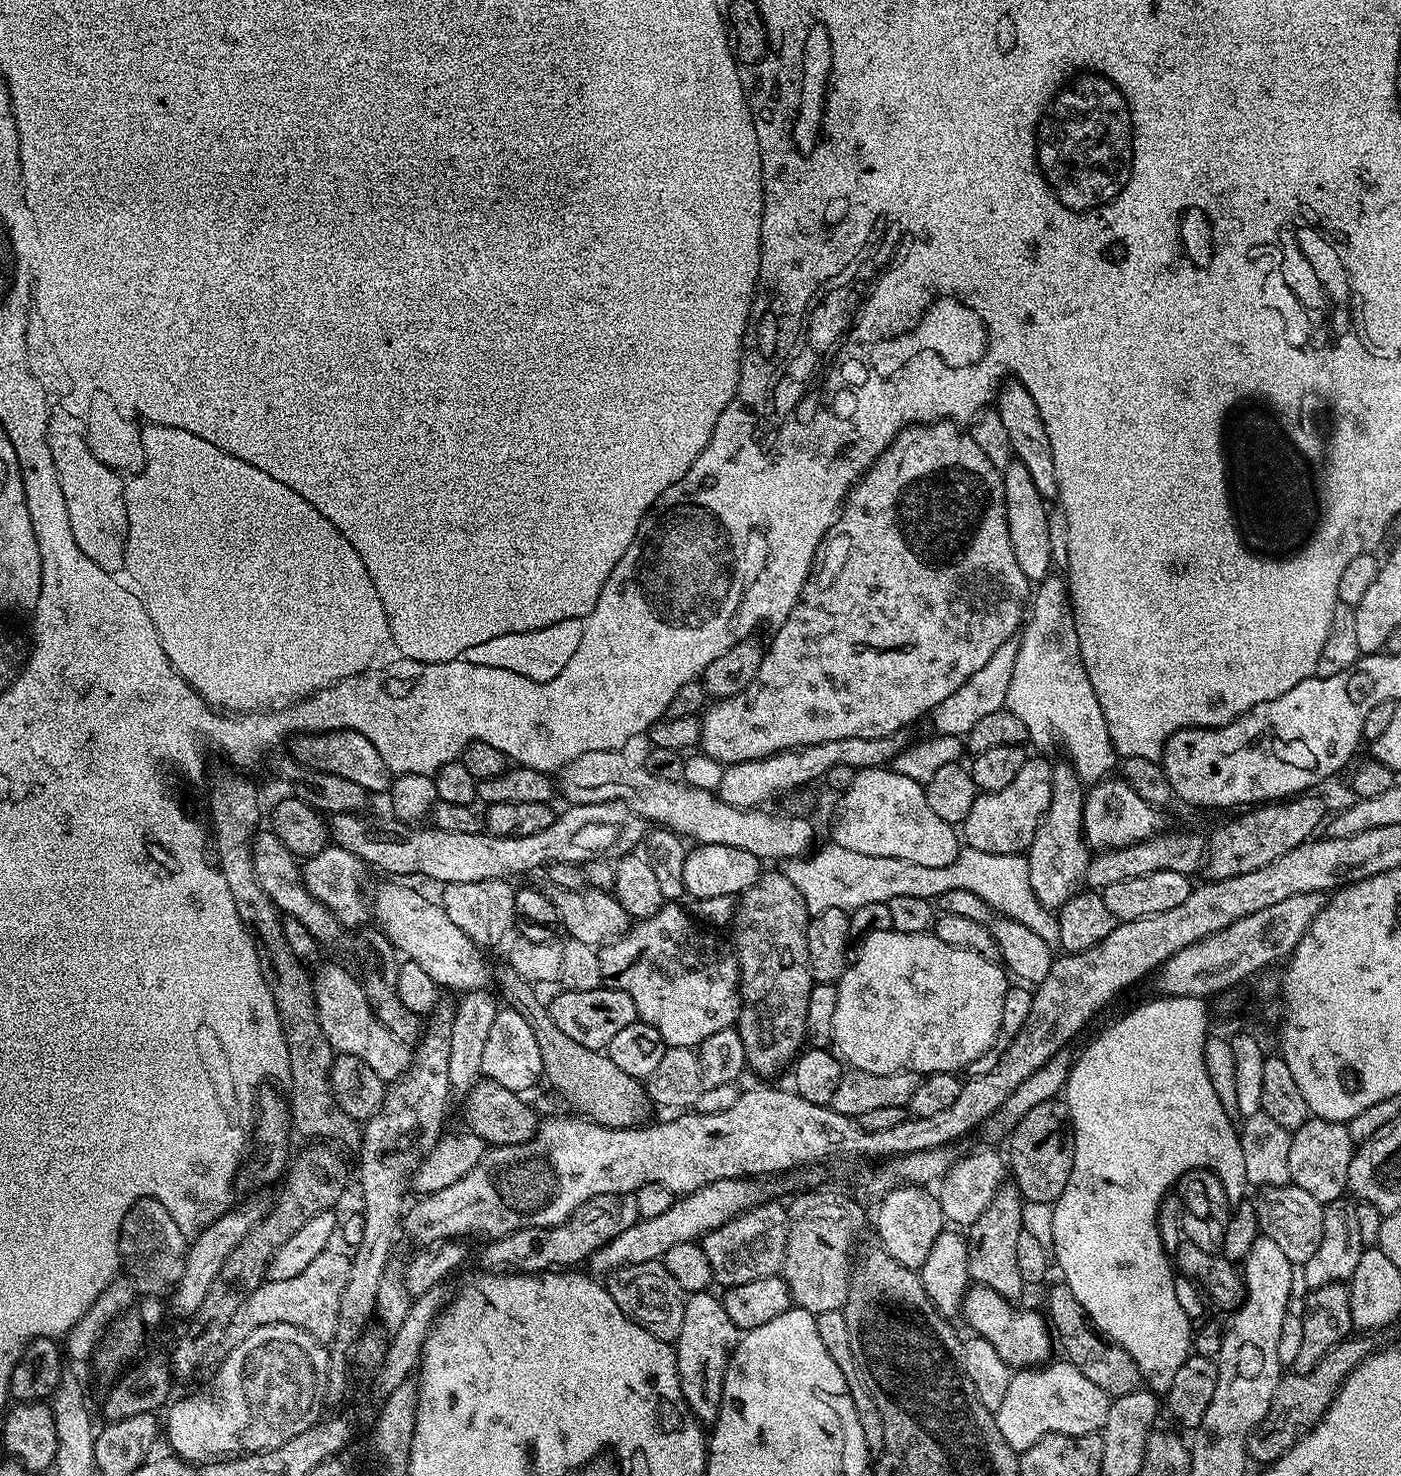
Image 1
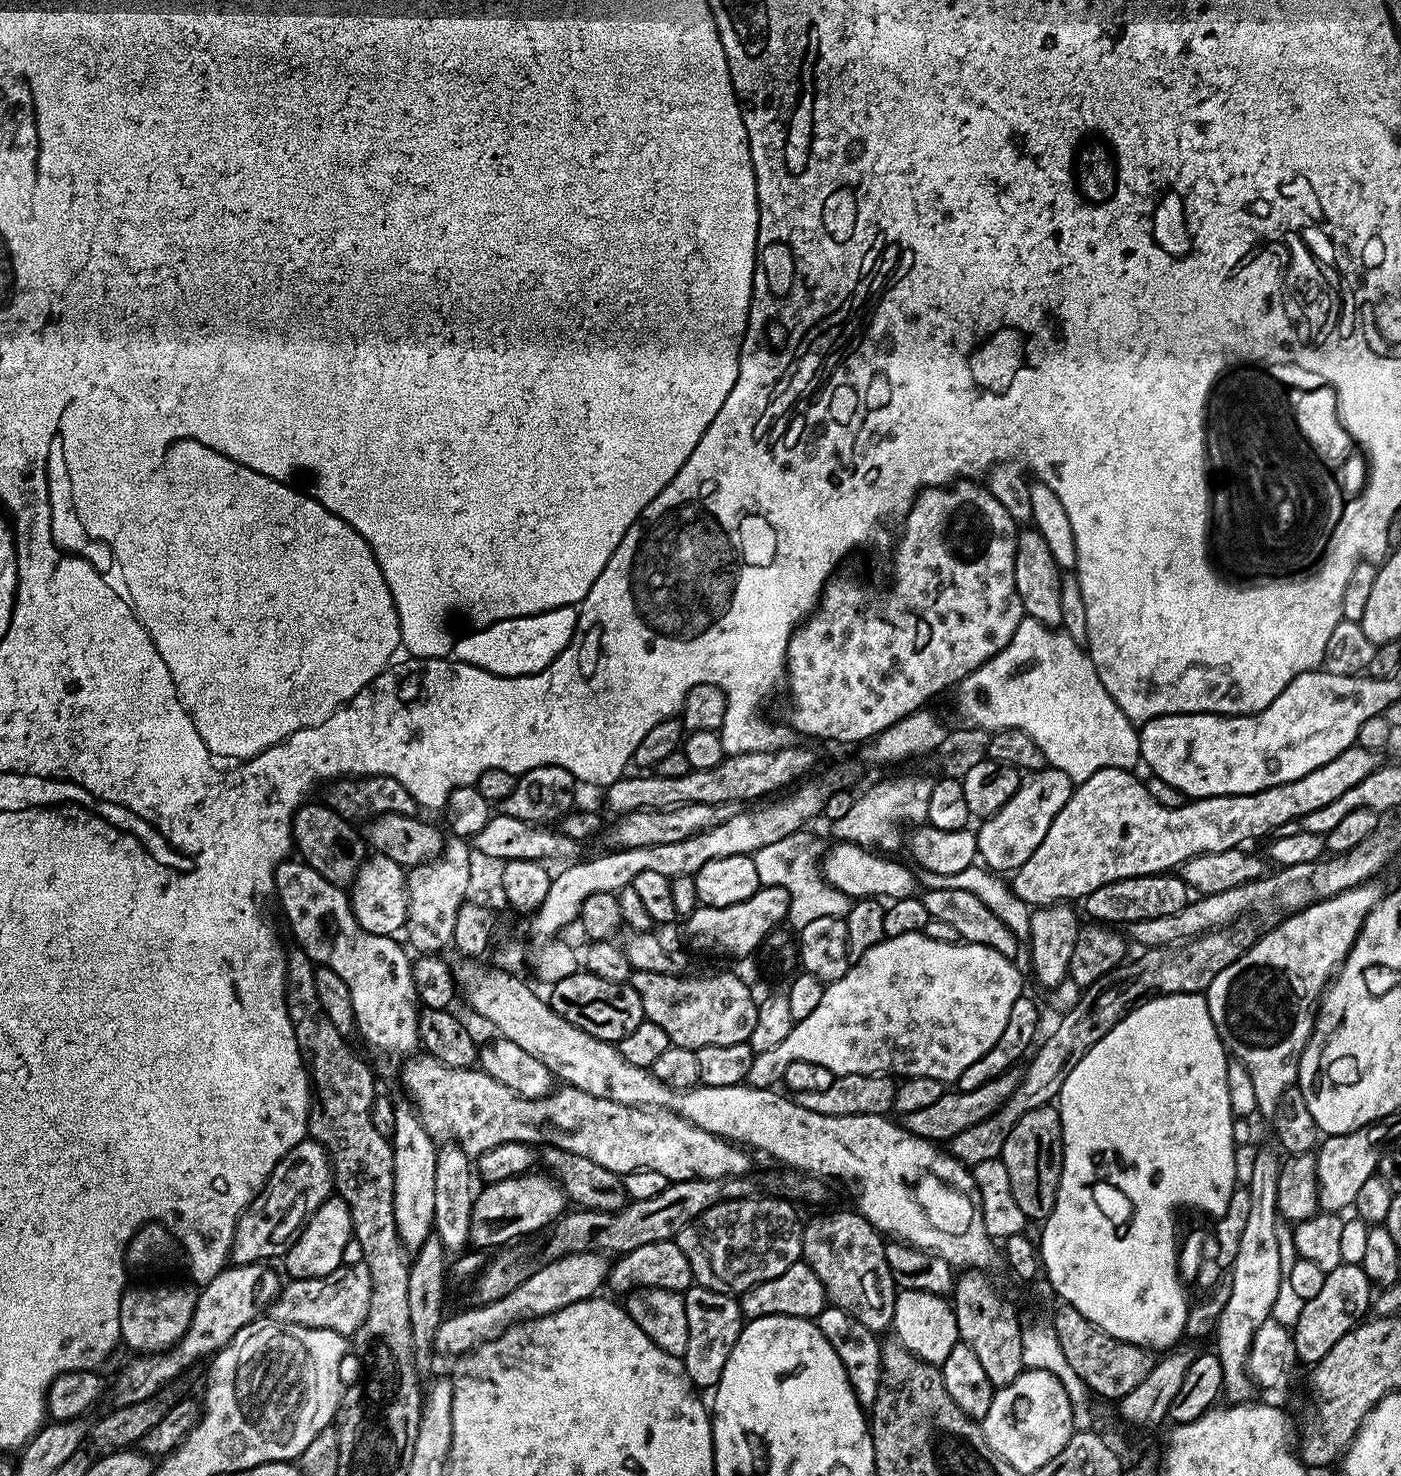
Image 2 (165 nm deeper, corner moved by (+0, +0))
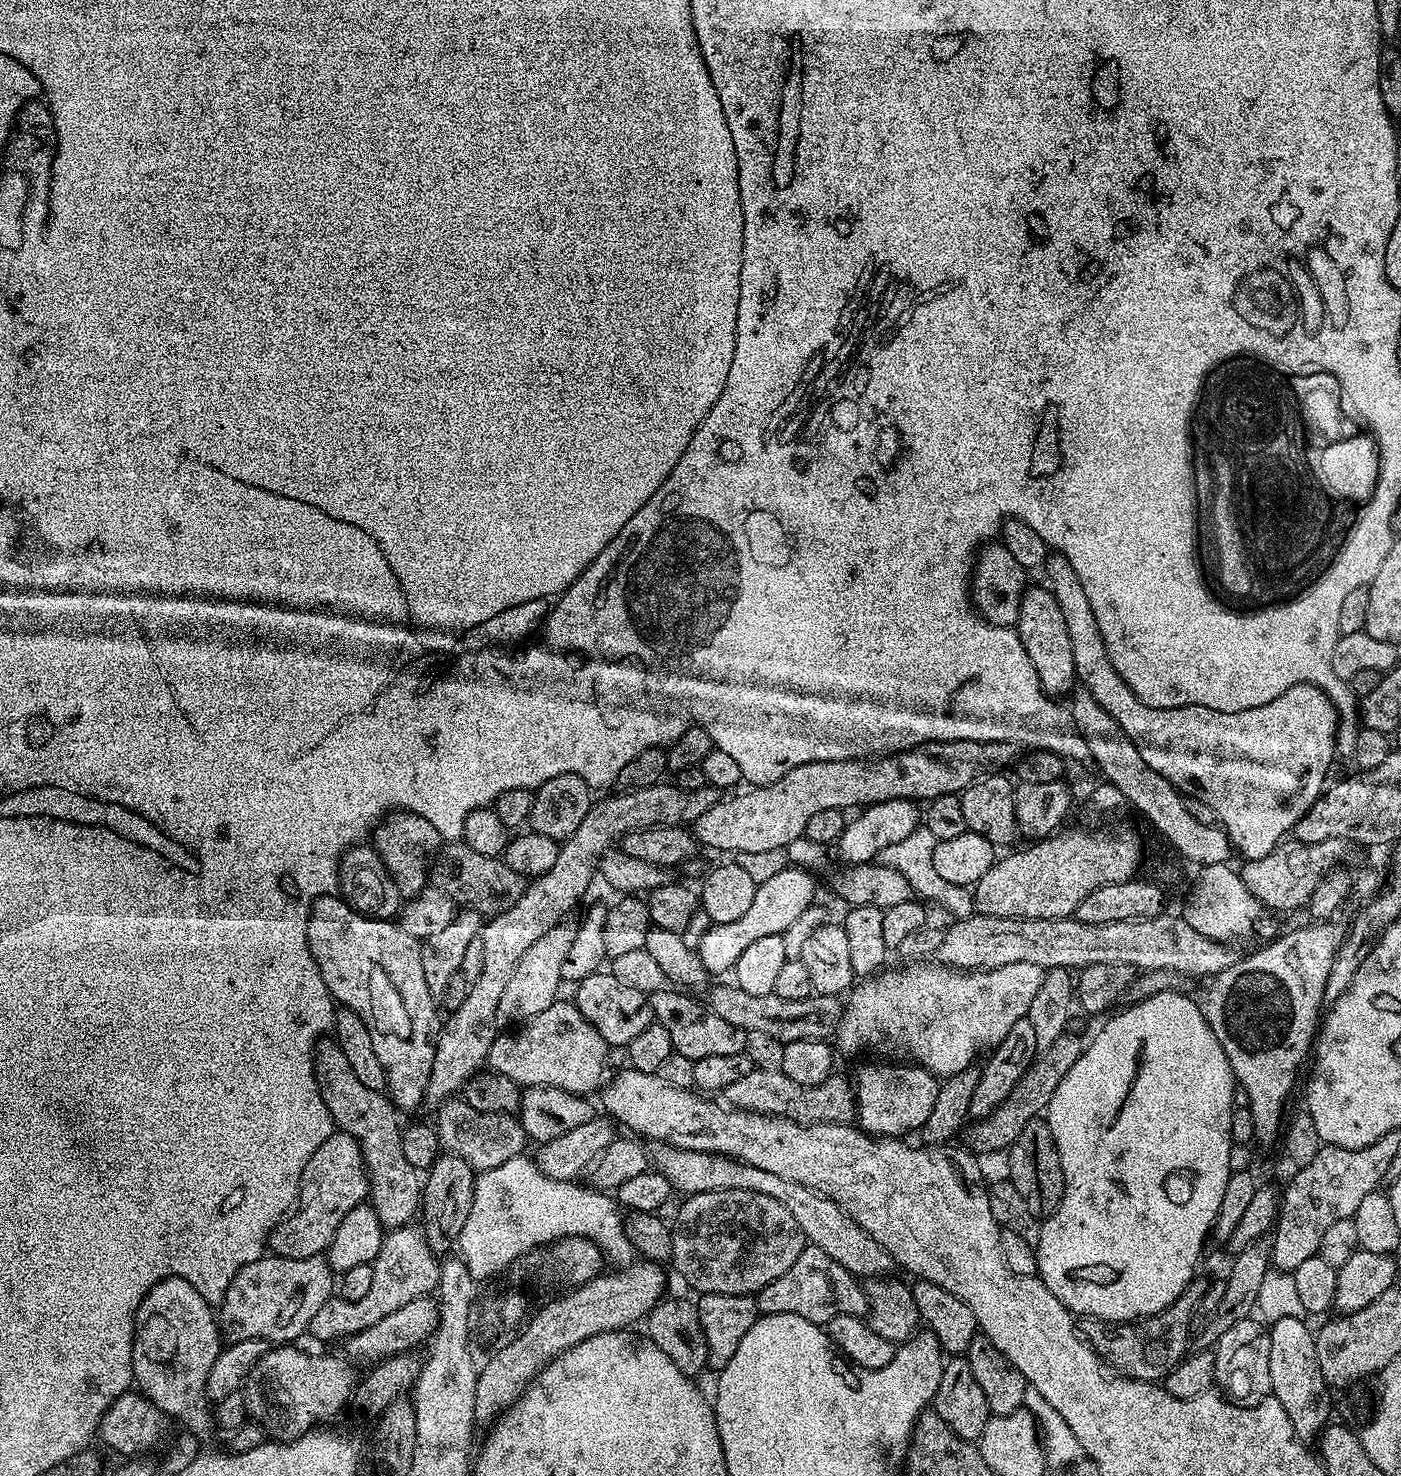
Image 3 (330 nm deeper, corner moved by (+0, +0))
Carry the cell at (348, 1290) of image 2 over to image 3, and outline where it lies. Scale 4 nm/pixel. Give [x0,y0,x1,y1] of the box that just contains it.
[310,1226,441,1340]

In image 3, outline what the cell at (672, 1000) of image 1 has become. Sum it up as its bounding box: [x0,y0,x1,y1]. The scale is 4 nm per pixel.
[651,990,746,1060]

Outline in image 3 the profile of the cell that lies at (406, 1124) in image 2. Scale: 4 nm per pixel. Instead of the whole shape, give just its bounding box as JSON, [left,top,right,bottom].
[306,894,442,1113]

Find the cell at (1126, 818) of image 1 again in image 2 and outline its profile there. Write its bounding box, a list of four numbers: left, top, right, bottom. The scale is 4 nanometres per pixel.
[1011,746,1381,906]

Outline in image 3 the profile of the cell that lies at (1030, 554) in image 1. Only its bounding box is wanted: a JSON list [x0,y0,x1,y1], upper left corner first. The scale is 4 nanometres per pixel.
[1014,587,1078,698]

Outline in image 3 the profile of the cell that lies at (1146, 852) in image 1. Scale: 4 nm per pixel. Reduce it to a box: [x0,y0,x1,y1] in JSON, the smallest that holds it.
[1239,838,1353,912]

